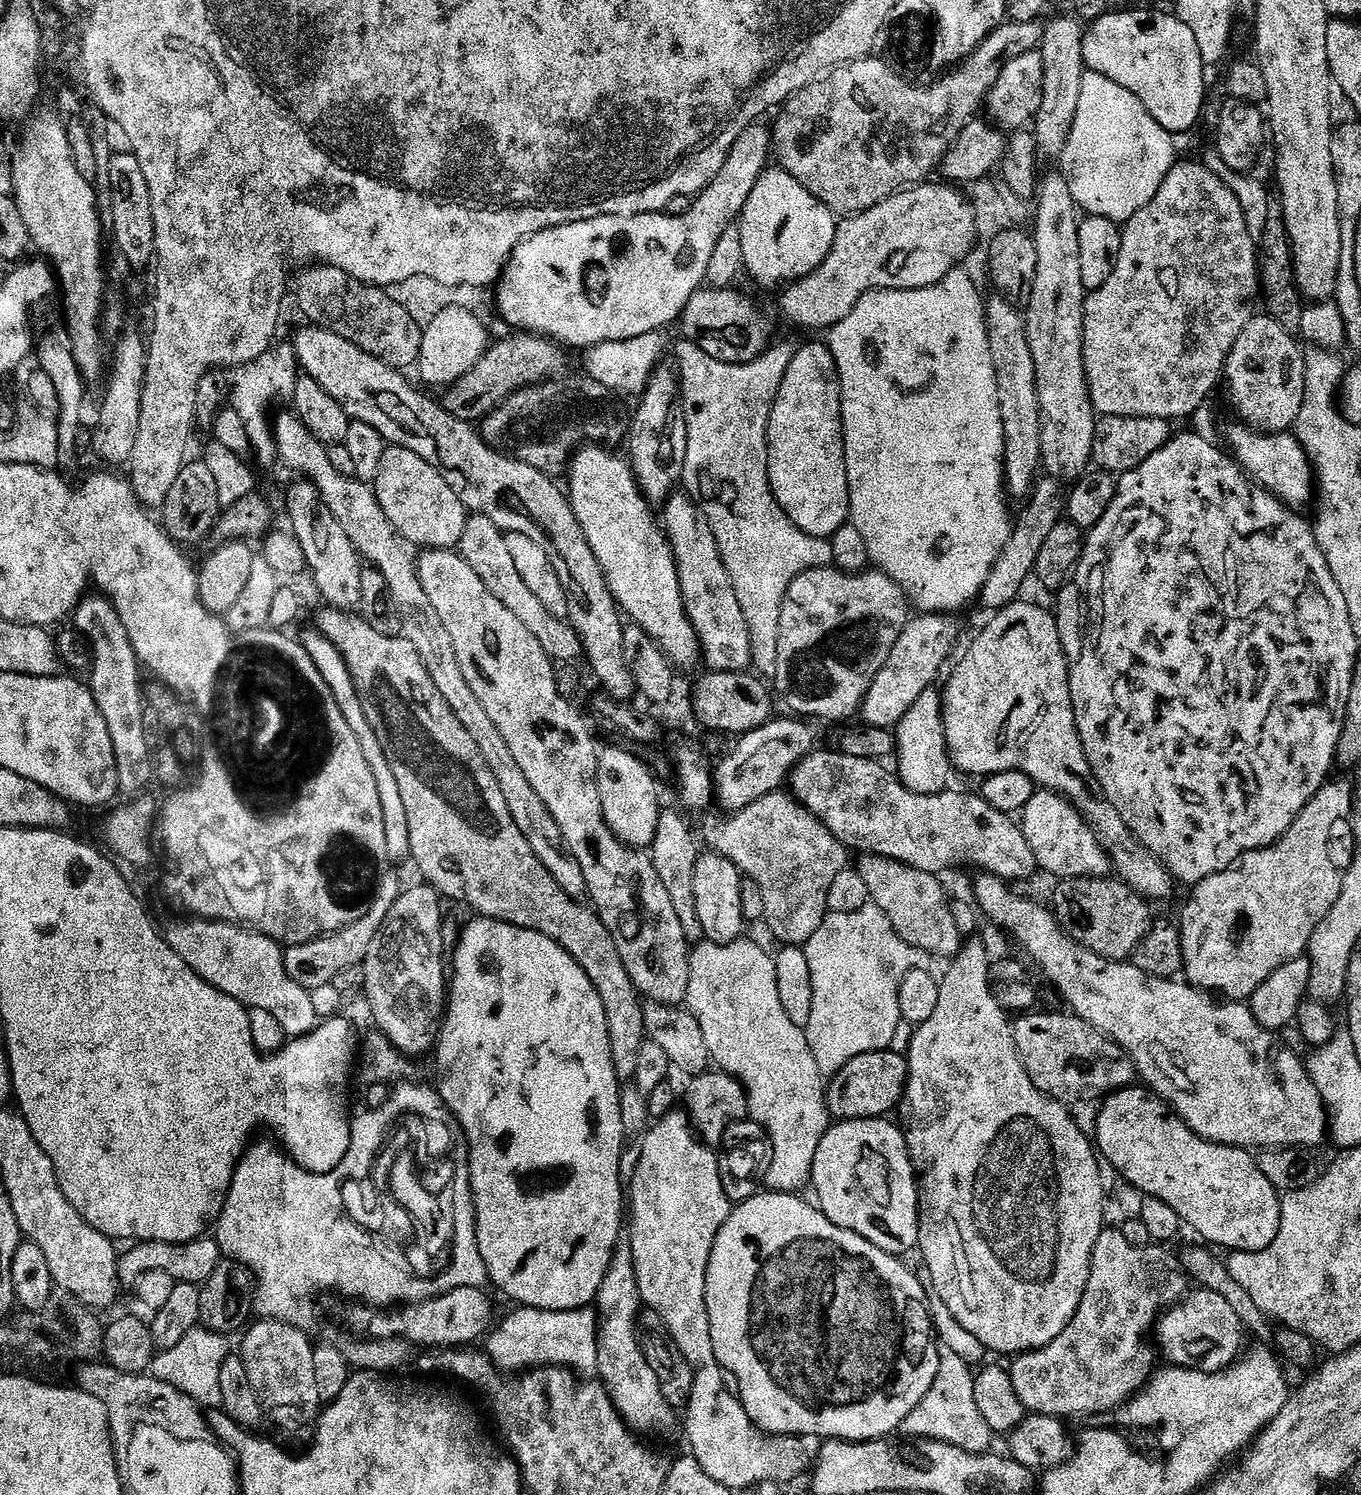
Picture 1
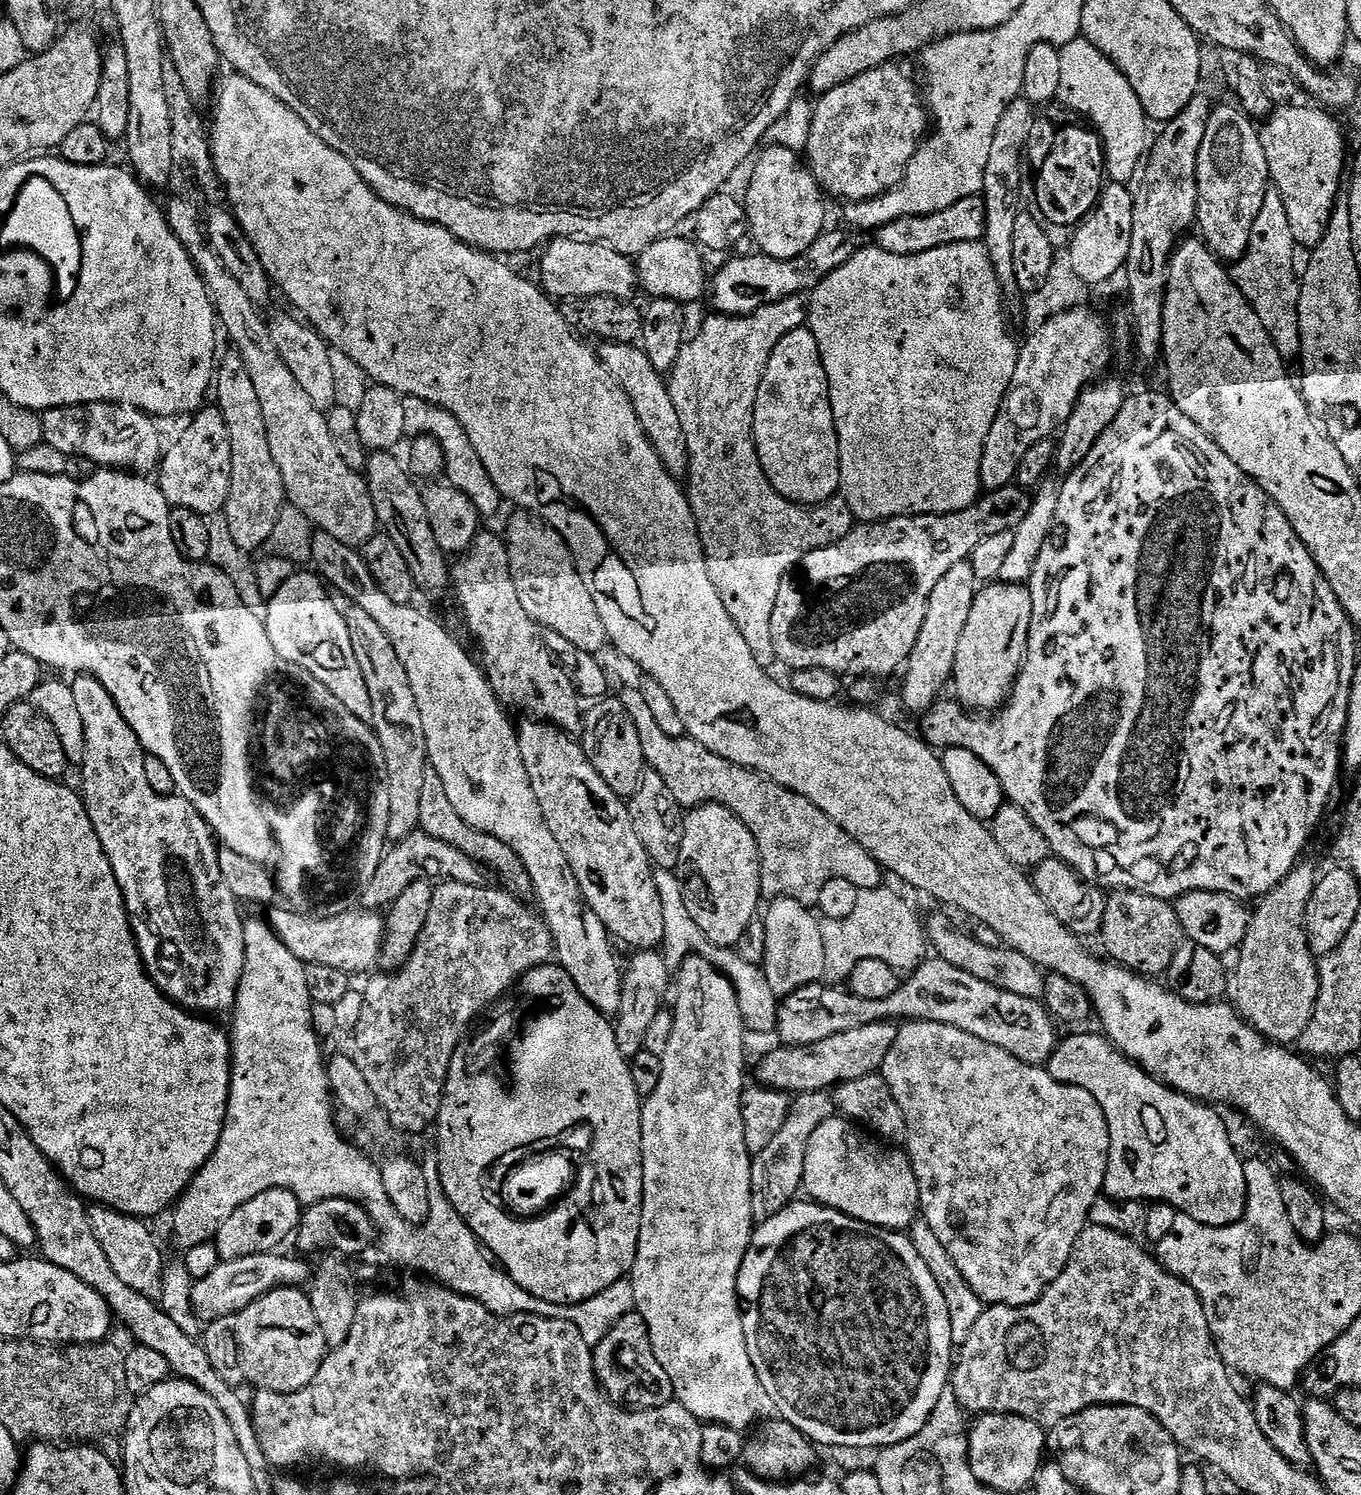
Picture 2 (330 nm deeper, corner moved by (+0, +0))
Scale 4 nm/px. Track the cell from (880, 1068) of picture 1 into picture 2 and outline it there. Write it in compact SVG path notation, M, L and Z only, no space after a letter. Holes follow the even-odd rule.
M802 1092L788 1105L788 1117L782 1122L782 1128L766 1146L766 1150L755 1153L752 1162L752 1215L757 1221L769 1220L774 1214L789 1207L793 1203L796 1191L801 1191L804 1182L804 1155L806 1146L810 1142L810 1134L822 1126L831 1116L837 1115L836 1101L828 1092Z

